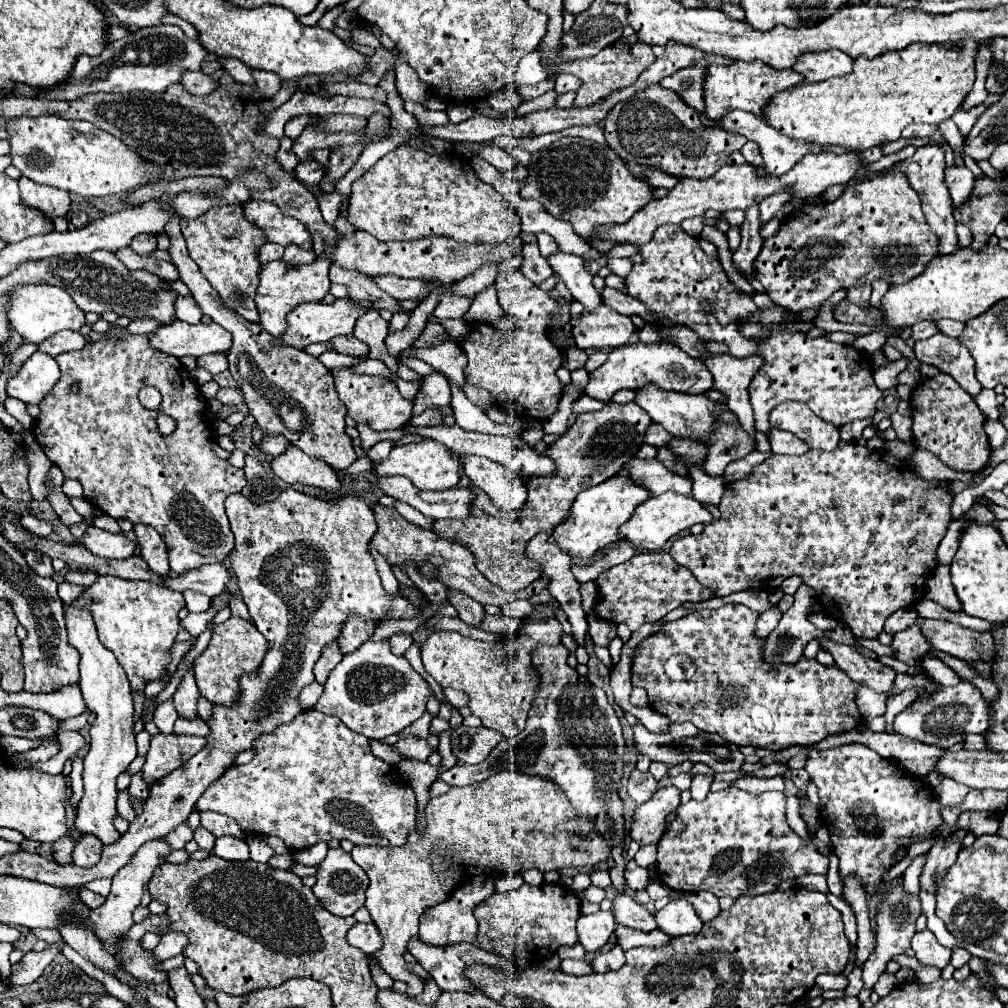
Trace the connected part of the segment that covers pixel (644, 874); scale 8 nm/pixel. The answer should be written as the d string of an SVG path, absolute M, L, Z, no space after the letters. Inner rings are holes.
M630 860L630 862L626 864L624 878L626 878L626 884L628 884L632 890L644 890L644 888L648 886L648 870L640 868L634 860Z

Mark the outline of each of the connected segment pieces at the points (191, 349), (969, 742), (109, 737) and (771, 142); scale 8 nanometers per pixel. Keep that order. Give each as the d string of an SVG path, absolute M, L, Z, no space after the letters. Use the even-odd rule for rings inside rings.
M174 320L172 324L160 326L152 332L152 346L160 352L182 358L186 354L198 358L214 352L228 352L232 344L232 336L220 324L196 324L190 326L186 322Z
M970 734L964 738L964 750L984 750L986 742L980 734Z
M64 604L64 616L68 626L68 640L78 648L80 660L80 688L86 706L96 714L90 728L90 750L84 758L84 798L76 810L76 826L82 834L94 834L104 846L120 840L120 832L114 828L112 818L116 816L116 778L128 768L136 758L134 740L134 708L132 690L124 668L118 664L116 656L104 648L96 636L96 626L88 610L78 610L72 604Z
M732 110L730 114L726 114L722 118L722 122L714 122L714 120L708 120L706 114L700 114L702 122L704 124L710 124L710 126L718 126L718 128L724 128L726 132L732 132L732 134L742 134L746 136L748 140L754 140L758 146L760 146L760 152L762 152L762 158L764 158L764 164L766 164L766 170L774 176L782 176L786 174L798 160L802 160L802 156L808 156L808 154L820 154L820 152L834 152L834 154L842 154L842 152L852 152L850 148L838 148L838 146L832 146L832 148L818 148L818 144L806 144L804 140L790 140L788 136L782 136L778 130L770 128L762 118L758 116L752 116L750 112L744 112L744 110Z

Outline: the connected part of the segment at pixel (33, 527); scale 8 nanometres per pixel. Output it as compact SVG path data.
M30 514L22 516L20 522L22 522L22 526L24 526L26 530L30 530L30 532L36 534L36 536L48 536L48 534L52 532L52 526L50 526L50 524L46 524L44 520L38 520L38 518L30 516Z

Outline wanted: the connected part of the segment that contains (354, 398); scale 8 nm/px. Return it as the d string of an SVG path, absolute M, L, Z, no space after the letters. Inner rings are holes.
M332 368L334 384L338 397L346 406L347 415L358 424L364 422L372 430L394 430L404 428L412 418L412 400L406 400L394 382L380 378L380 376L368 376L368 374L356 374L352 368Z

